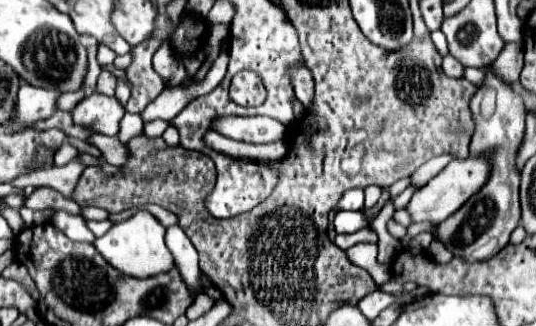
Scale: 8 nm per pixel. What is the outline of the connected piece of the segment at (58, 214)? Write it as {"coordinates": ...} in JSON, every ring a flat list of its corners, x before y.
{"coordinates":[[53,209,51,223,57,229,61,229,73,241,89,241,89,243,93,243,93,239,95,239,95,235,85,227,85,219,83,217,67,213,63,209]]}

